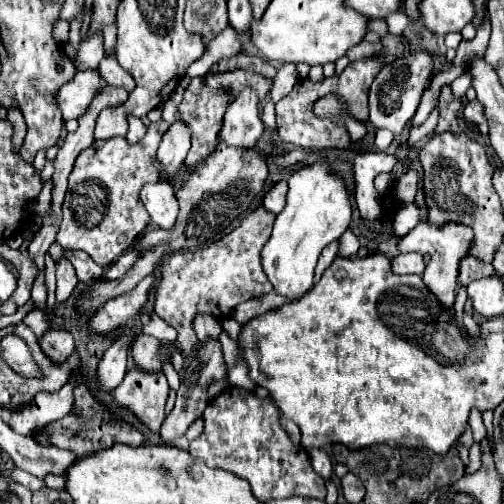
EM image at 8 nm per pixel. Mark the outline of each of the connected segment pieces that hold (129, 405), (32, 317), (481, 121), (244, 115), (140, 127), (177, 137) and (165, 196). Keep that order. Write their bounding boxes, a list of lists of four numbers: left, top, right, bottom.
[[114,347,170,431],[24,309,50,339],[462,101,488,133],[218,89,264,147],[126,115,146,143],[156,121,190,181],[140,181,178,229]]

